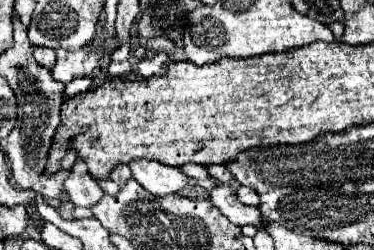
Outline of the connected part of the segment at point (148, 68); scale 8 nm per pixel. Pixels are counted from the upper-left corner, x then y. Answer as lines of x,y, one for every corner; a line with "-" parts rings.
159,52
155,58
151,58
151,60
147,60
147,58
143,58
139,64
137,64
137,68
139,68
139,72
141,72
141,76
165,76
167,74
167,66
171,64
173,60
167,56
167,54
163,54
163,52

